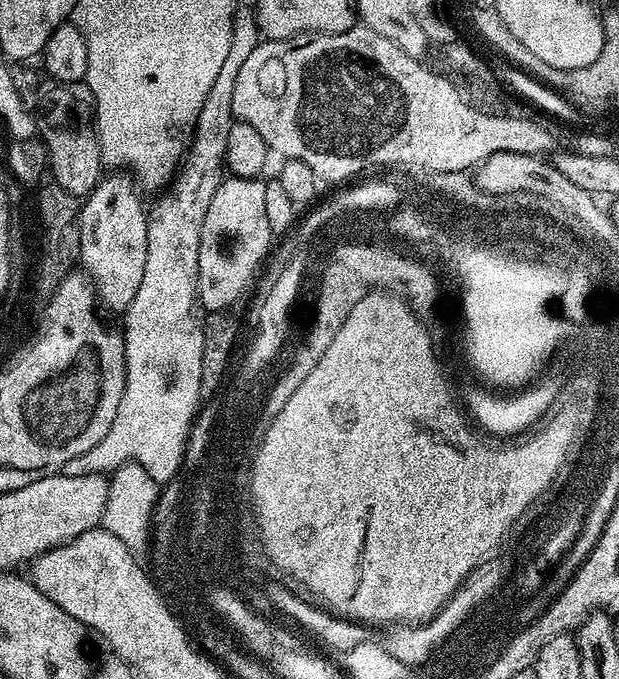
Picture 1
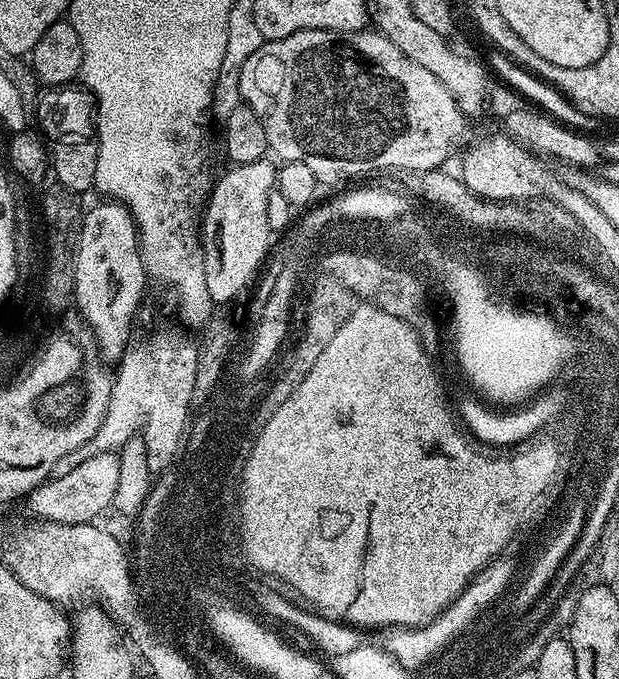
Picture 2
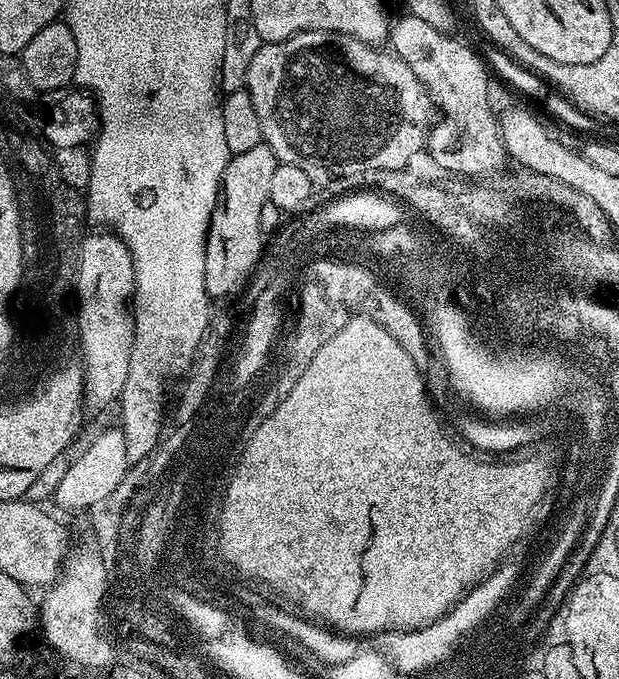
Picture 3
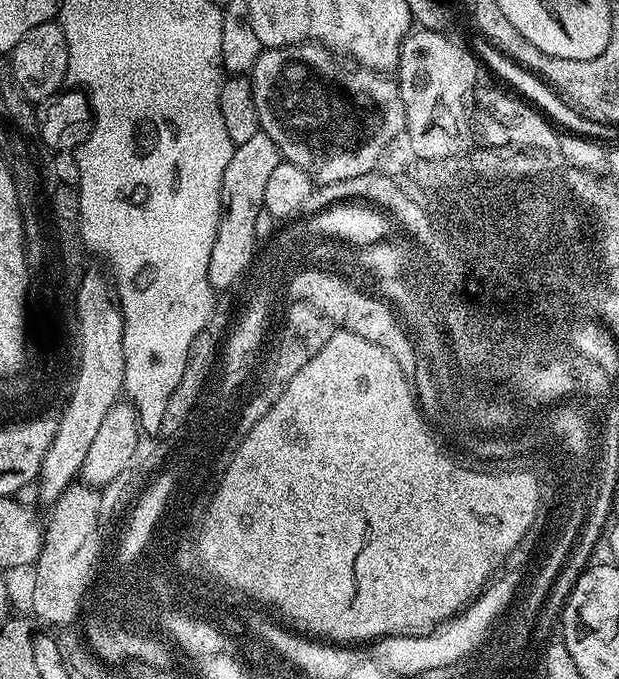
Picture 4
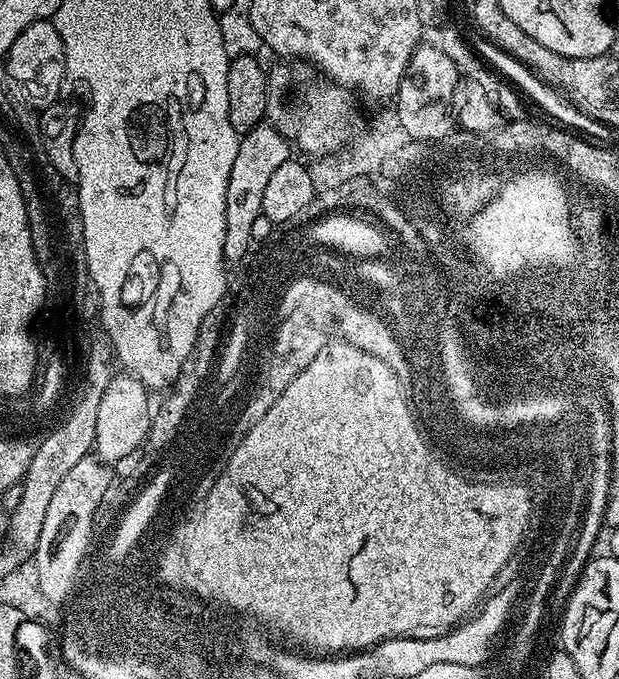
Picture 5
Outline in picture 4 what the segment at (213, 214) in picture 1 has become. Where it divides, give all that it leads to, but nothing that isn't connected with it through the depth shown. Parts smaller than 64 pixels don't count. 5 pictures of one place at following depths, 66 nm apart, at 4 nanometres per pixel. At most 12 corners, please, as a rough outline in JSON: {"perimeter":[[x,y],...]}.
{"perimeter":[[235,145],[210,250],[213,289],[236,288],[258,252],[275,145]]}

